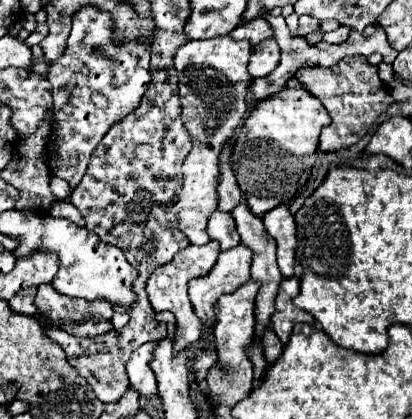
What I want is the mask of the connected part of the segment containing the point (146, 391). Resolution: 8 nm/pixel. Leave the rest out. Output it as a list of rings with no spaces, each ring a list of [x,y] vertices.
[[[143,344],[137,348],[127,364],[127,374],[129,374],[129,388],[139,392],[145,398],[155,398],[159,396],[157,392],[157,380],[153,376],[153,370],[149,368],[149,356],[153,352],[153,344]]]

